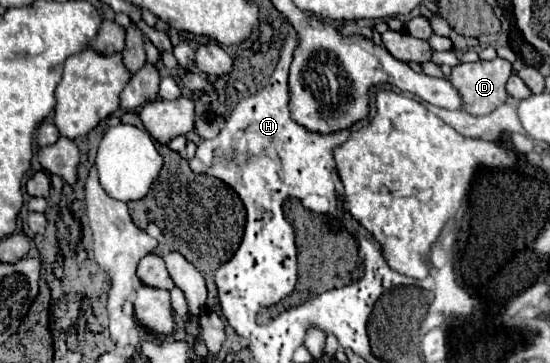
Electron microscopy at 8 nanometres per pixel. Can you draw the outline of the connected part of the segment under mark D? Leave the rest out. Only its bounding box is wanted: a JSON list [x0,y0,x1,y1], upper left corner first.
[447,56,511,116]

